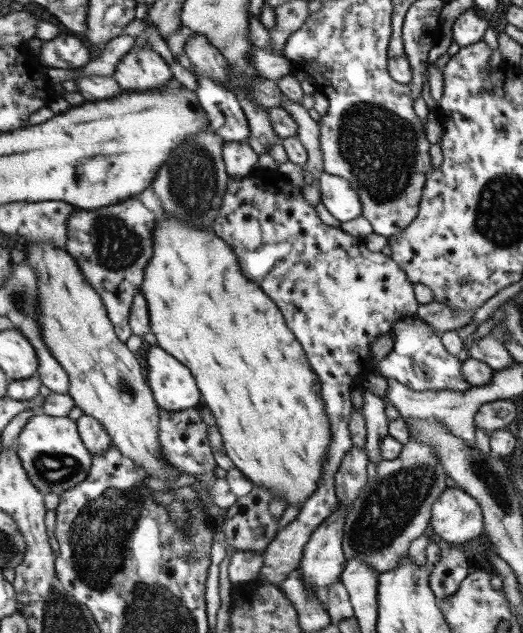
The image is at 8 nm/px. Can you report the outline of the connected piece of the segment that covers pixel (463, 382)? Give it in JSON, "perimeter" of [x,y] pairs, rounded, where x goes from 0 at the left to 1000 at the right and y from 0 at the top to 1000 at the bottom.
{"perimeter":[[[782,498],[774,509],[759,510],[755,521],[755,553],[740,564],[715,573],[715,589],[734,597],[751,599],[793,618],[866,616],[889,618],[904,613],[885,591],[883,569],[855,556],[843,540],[843,528],[836,528],[818,509],[797,498]]]}

